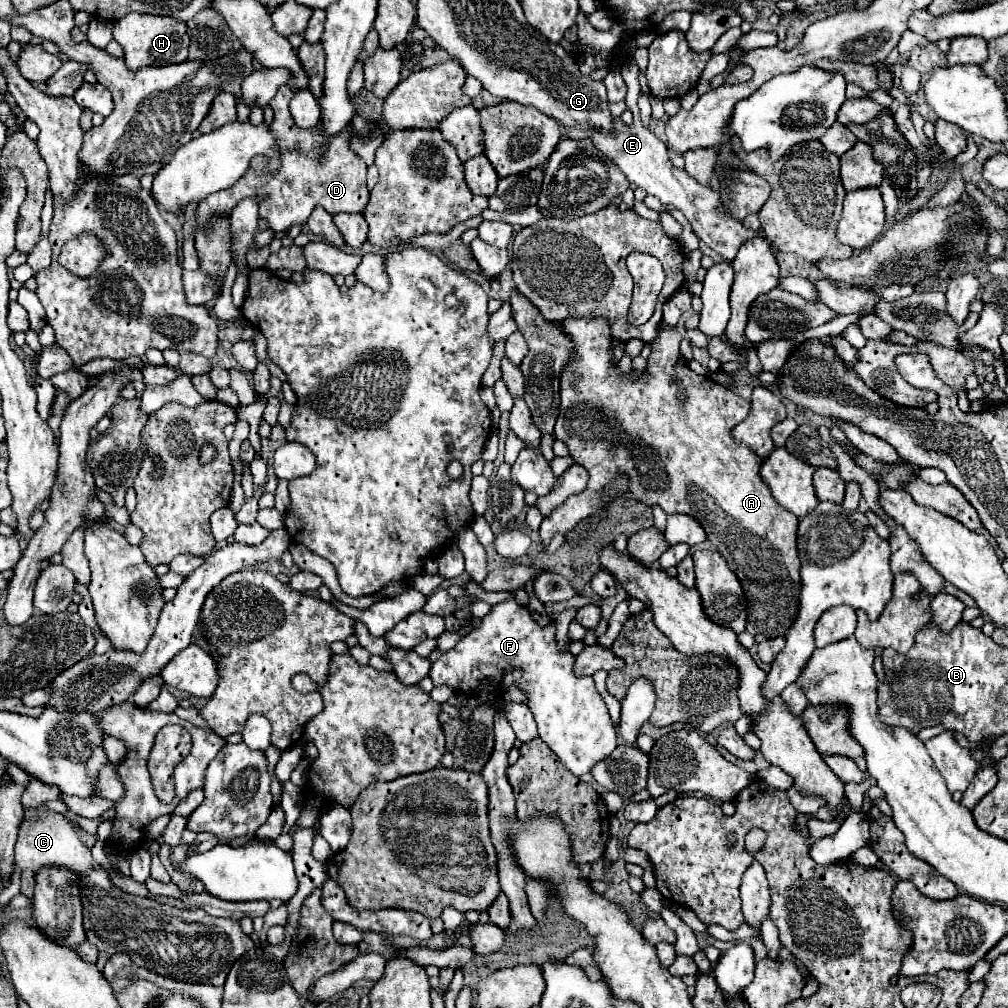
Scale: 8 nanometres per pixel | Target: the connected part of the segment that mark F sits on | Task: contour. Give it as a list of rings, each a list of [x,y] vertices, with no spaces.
[[[502,602],[492,606],[492,610],[478,622],[472,632],[466,634],[452,650],[444,652],[430,670],[430,678],[434,686],[448,686],[458,694],[464,696],[476,696],[480,694],[480,684],[482,680],[492,682],[492,692],[494,694],[504,694],[504,682],[508,678],[508,686],[518,684],[518,688],[526,694],[526,706],[534,714],[536,726],[538,726],[538,736],[548,744],[548,748],[562,760],[562,764],[574,774],[582,776],[586,774],[598,760],[606,758],[616,748],[616,726],[612,724],[608,716],[608,708],[602,702],[600,694],[596,692],[594,680],[586,676],[576,676],[574,674],[574,662],[576,656],[560,650],[556,642],[556,628],[554,624],[540,626],[530,610],[526,606],[520,606],[518,602]]]

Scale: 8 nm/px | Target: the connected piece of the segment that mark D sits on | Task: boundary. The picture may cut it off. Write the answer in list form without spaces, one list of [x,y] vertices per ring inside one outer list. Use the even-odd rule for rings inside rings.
[[[280,86],[278,94],[270,102],[270,108],[274,110],[270,132],[280,152],[280,168],[276,172],[268,172],[266,162],[254,158],[250,170],[232,188],[228,188],[226,192],[216,192],[214,196],[208,196],[206,200],[202,200],[202,204],[198,204],[194,234],[208,228],[212,222],[226,218],[232,208],[244,198],[258,200],[260,218],[266,220],[276,234],[284,232],[292,224],[306,224],[316,206],[322,206],[330,214],[364,212],[370,194],[366,188],[366,164],[362,164],[362,160],[358,160],[358,156],[350,152],[346,144],[346,132],[342,132],[342,136],[338,136],[338,140],[330,144],[330,150],[326,150],[326,168],[318,168],[318,128],[302,130],[294,124],[288,110],[292,96],[294,92],[288,86]],[[264,196],[268,196],[268,200],[264,200]]]

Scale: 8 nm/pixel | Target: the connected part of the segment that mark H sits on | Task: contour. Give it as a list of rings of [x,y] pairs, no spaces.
[[[130,14],[114,24],[114,40],[124,48],[124,60],[130,70],[144,66],[164,66],[164,64],[182,64],[188,60],[190,38],[186,22],[172,20],[168,16],[142,16]]]

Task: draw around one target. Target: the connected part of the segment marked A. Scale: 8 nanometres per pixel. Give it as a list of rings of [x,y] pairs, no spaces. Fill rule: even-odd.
[[[596,316],[596,318],[568,318],[564,320],[562,324],[558,324],[562,328],[562,332],[566,332],[566,336],[570,338],[572,342],[572,360],[566,364],[564,372],[562,372],[562,378],[560,378],[560,396],[562,396],[562,404],[560,404],[560,416],[556,420],[556,438],[562,440],[568,450],[570,450],[570,458],[584,466],[590,474],[590,480],[588,480],[588,486],[584,492],[580,492],[578,496],[570,496],[562,506],[558,506],[548,518],[544,518],[542,526],[540,526],[540,536],[542,536],[542,542],[544,546],[550,544],[550,540],[556,536],[556,534],[566,534],[568,530],[574,528],[574,524],[578,524],[580,520],[588,518],[590,514],[594,514],[598,508],[602,508],[602,504],[606,502],[606,496],[602,494],[604,488],[614,480],[614,478],[620,478],[620,476],[626,476],[628,478],[628,490],[620,496],[624,500],[636,500],[636,502],[642,502],[642,504],[648,504],[648,506],[654,506],[654,504],[660,504],[664,508],[666,514],[688,514],[688,516],[694,516],[696,520],[700,520],[700,524],[706,528],[706,534],[708,534],[708,540],[718,548],[718,552],[726,558],[730,570],[738,576],[738,580],[742,582],[742,588],[744,588],[744,596],[746,596],[746,602],[748,602],[748,626],[746,626],[746,632],[750,632],[756,640],[762,640],[762,638],[774,638],[774,636],[784,636],[784,632],[790,628],[790,624],[794,622],[794,618],[798,616],[798,608],[800,608],[800,588],[802,588],[802,582],[800,582],[800,556],[798,556],[798,518],[788,512],[786,508],[782,508],[770,488],[764,484],[762,476],[760,476],[760,466],[762,466],[762,460],[750,450],[746,448],[744,444],[738,444],[734,438],[732,438],[732,428],[744,420],[750,412],[750,402],[746,402],[744,398],[740,398],[736,392],[712,382],[710,378],[706,376],[700,376],[696,374],[684,360],[684,356],[680,354],[680,340],[682,336],[676,332],[676,330],[662,330],[658,334],[658,338],[650,344],[650,358],[648,358],[648,366],[644,372],[636,372],[636,370],[630,370],[628,374],[624,374],[620,370],[620,364],[612,360],[612,354],[614,354],[614,348],[612,348],[612,340],[610,340],[610,324],[606,324],[606,318],[602,316]],[[680,392],[686,392],[684,398],[680,398],[678,394]],[[774,618],[776,622],[768,626],[768,620]]]

